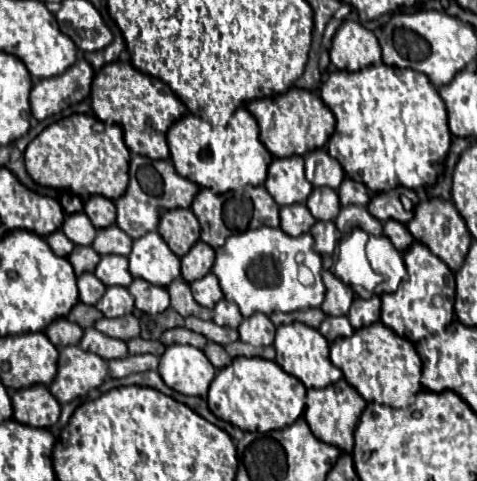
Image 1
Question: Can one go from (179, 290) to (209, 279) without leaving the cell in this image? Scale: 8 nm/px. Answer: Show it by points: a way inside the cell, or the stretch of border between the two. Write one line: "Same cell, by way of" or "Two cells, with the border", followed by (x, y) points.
Two cells, with the border (189, 283), (191, 293), (193, 294), (195, 301), (197, 301), (199, 305), (202, 305), (203, 307), (213, 310)

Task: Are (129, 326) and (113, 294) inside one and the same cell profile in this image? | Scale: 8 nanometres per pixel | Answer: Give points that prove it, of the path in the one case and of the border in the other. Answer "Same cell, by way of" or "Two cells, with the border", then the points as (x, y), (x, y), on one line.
Two cells, with the border (104, 316), (108, 317), (109, 319), (118, 319), (119, 317), (124, 317), (125, 315), (136, 313)

